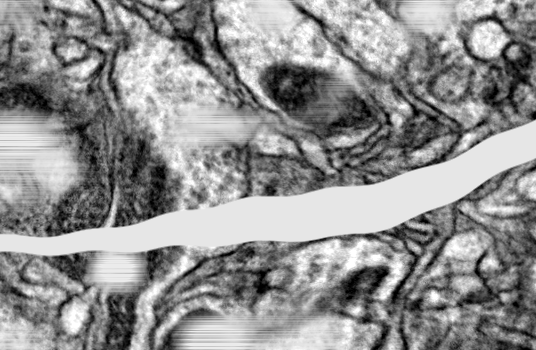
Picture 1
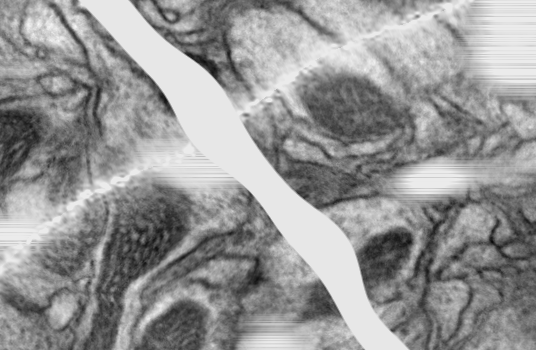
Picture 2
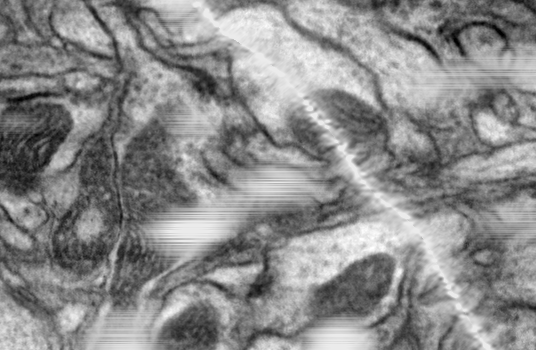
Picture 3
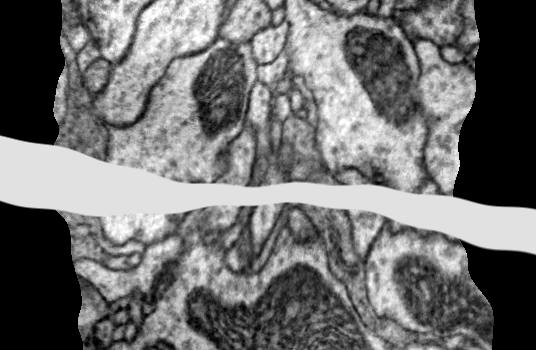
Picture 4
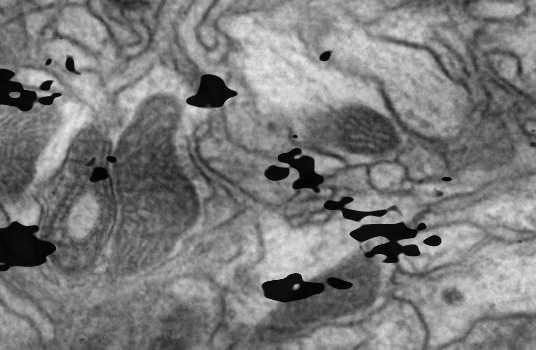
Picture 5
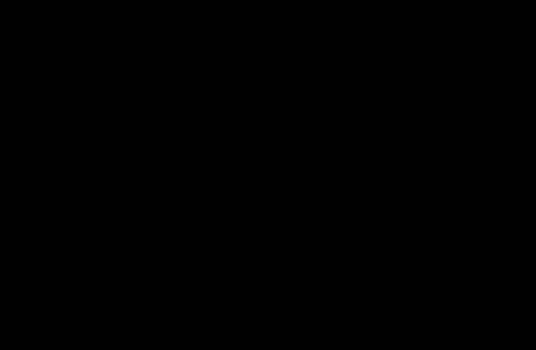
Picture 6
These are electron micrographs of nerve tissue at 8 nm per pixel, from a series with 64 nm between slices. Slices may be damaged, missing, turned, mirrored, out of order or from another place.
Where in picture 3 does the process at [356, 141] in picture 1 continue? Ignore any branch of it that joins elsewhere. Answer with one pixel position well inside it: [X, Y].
[336, 171]

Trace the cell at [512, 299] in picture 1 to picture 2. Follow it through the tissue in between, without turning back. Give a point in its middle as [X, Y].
[486, 256]

